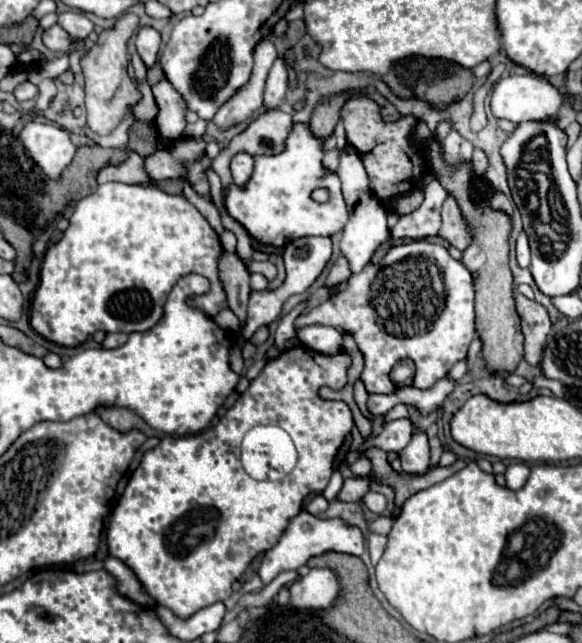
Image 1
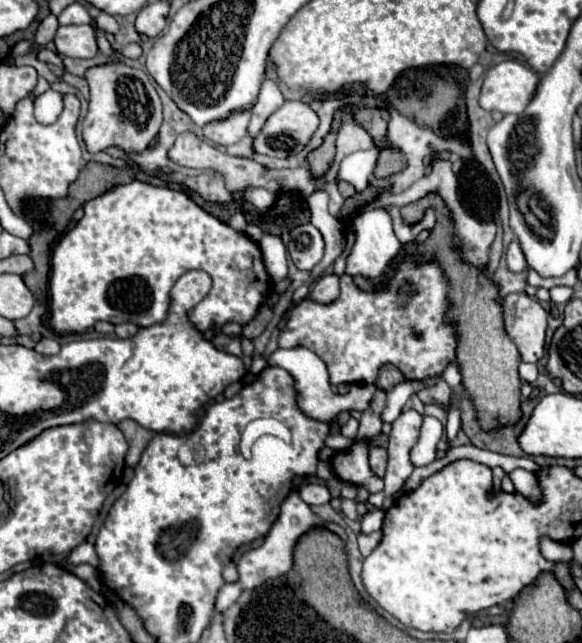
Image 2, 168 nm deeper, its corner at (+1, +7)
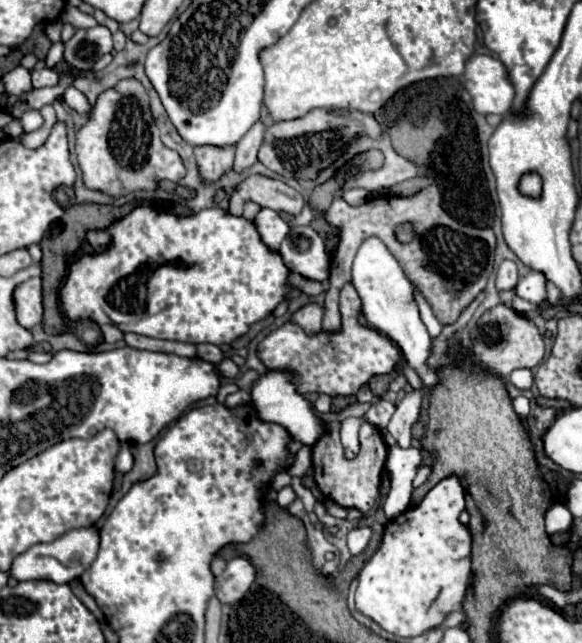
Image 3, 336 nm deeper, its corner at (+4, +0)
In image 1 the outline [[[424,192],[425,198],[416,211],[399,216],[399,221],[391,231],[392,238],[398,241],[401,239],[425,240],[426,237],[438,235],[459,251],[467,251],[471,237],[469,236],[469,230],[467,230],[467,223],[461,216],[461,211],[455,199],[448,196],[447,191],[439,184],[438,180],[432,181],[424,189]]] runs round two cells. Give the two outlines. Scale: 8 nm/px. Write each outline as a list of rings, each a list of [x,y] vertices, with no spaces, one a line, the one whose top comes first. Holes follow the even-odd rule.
[[[438,180],[432,181],[424,192],[425,198],[416,211],[399,216],[391,231],[393,239],[425,240],[438,234],[442,224],[442,205],[448,194]]]
[[[447,196],[447,200],[442,205],[441,216],[442,224],[437,235],[459,251],[467,251],[471,237],[467,223],[461,216],[459,206],[453,197]]]

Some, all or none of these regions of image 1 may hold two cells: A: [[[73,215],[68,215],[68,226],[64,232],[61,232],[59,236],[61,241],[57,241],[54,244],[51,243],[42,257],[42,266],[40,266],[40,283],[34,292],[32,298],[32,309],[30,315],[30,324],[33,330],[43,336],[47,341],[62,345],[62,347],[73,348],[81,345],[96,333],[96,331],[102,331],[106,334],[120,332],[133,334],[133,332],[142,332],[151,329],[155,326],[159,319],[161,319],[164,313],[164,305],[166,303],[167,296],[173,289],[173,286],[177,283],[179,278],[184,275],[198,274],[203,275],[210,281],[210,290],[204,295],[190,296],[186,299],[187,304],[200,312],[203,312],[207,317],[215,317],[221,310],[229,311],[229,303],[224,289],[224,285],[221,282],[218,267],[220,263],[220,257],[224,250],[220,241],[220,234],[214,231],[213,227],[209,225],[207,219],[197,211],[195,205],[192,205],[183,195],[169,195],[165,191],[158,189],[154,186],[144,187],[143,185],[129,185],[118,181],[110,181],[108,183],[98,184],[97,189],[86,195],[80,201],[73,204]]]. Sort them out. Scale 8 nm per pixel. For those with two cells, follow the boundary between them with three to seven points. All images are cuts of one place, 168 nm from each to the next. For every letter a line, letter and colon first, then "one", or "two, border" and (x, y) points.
A: one

